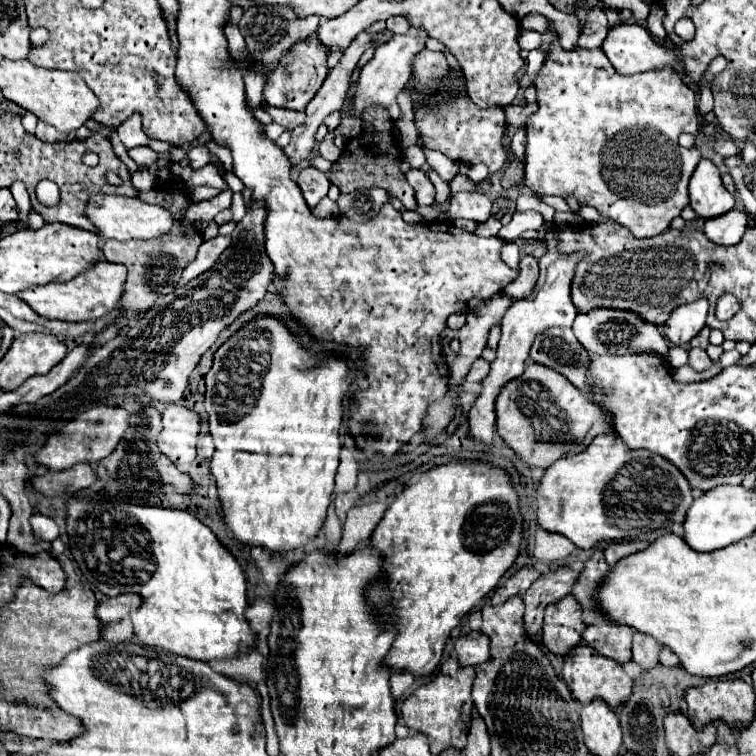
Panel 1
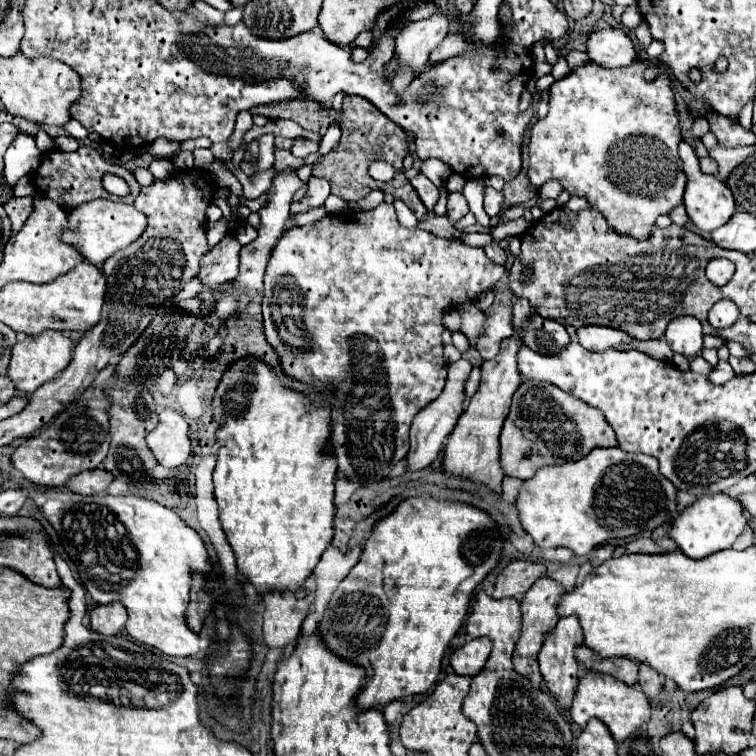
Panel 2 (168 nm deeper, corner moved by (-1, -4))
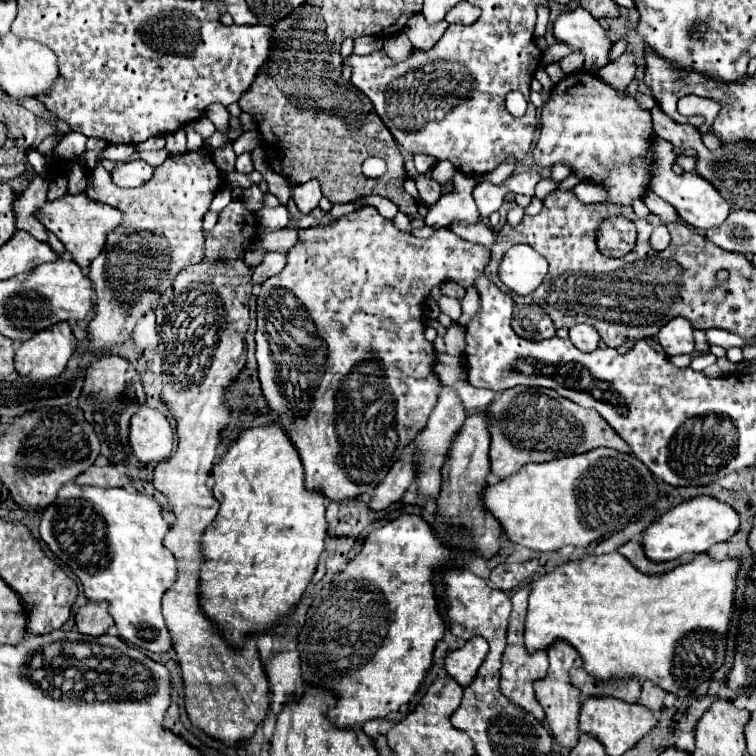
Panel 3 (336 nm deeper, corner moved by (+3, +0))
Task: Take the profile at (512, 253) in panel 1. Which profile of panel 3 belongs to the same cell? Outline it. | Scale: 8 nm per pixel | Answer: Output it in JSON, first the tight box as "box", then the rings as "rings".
{"box":[450,223,494,247],"rings":[[[452,223],[450,229],[460,235],[462,239],[470,243],[478,243],[482,247],[492,247],[494,243],[494,231],[486,223],[476,223],[476,225],[466,225],[466,223]]]}

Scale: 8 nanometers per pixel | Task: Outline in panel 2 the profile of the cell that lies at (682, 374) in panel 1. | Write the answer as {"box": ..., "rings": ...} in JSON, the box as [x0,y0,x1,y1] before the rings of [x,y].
{"box":[708,361,734,385],"rings":[[[718,361],[718,365],[712,369],[712,373],[708,375],[708,379],[712,381],[712,383],[716,383],[716,385],[720,385],[720,383],[726,383],[728,379],[732,379],[734,377],[734,369],[730,367],[730,363],[728,361]]]}

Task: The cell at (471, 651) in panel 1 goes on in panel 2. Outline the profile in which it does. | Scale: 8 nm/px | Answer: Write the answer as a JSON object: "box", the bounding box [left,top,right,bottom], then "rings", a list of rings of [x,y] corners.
{"box":[450,637,492,677],"rings":[[[478,637],[478,639],[468,641],[464,647],[456,649],[450,659],[454,673],[468,675],[468,677],[478,675],[486,665],[490,649],[492,649],[492,643],[488,637]]]}

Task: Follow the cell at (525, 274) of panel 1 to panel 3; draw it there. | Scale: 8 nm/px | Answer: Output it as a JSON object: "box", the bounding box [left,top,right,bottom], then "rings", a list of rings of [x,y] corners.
{"box":[512,307,556,341],"rings":[[[514,307],[514,319],[512,319],[512,329],[524,337],[524,339],[532,339],[532,341],[540,341],[540,339],[550,339],[556,335],[556,327],[552,323],[552,319],[548,319],[548,313],[544,313],[540,307]]]}

